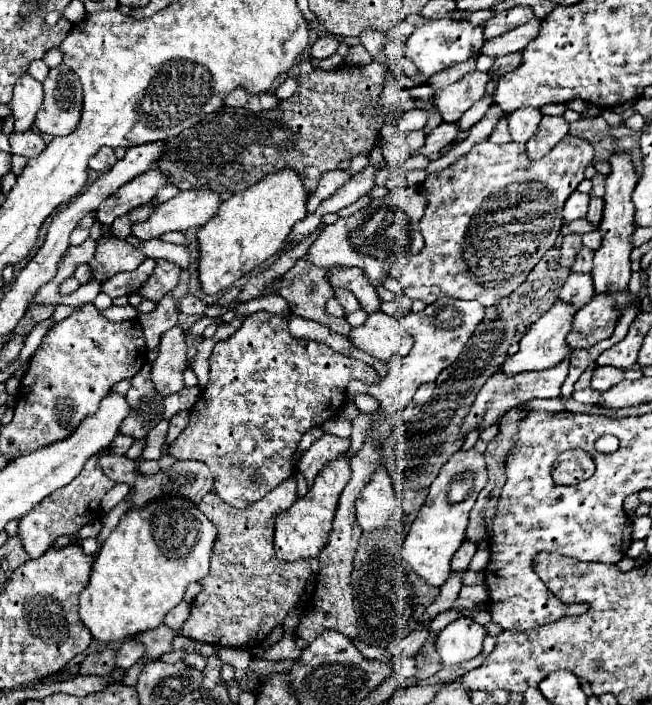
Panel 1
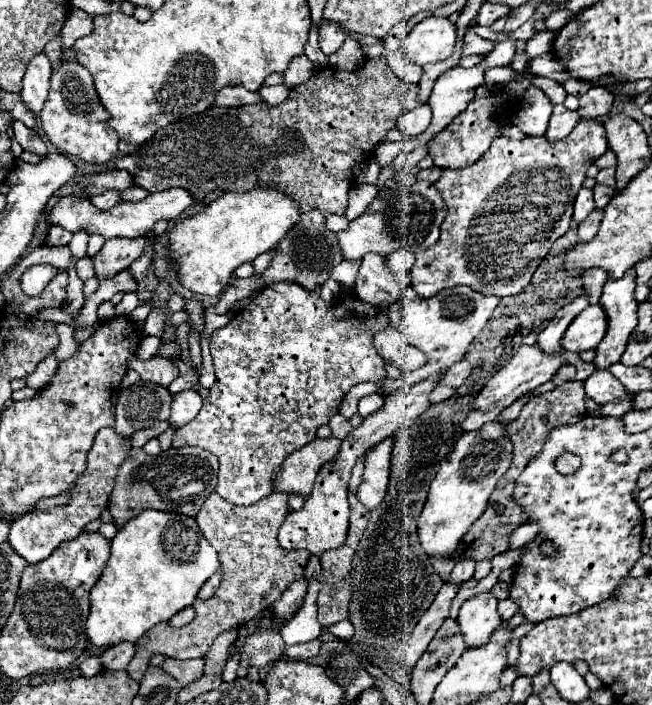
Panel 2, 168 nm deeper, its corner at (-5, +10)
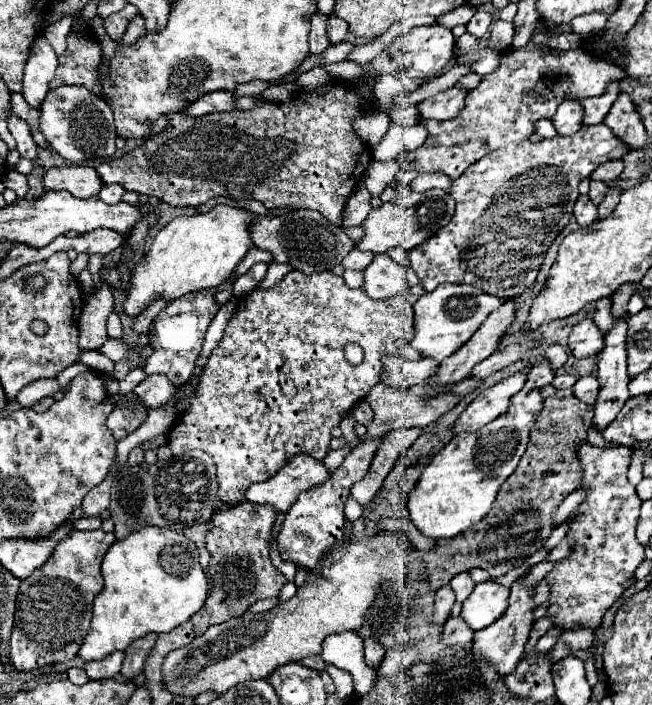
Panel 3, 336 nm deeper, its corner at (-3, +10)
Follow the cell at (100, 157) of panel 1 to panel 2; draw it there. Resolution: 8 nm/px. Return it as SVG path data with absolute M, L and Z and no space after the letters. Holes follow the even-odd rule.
M64 62L52 74L50 96L40 112L40 126L48 140L66 156L78 156L90 164L104 164L118 154L118 134L108 126L108 112L100 104L90 72L82 64Z

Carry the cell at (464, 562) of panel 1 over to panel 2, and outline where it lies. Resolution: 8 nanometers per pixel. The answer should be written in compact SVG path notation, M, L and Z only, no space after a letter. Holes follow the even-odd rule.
M456 560L456 566L454 566L448 582L450 584L464 584L464 582L472 580L474 566L476 566L476 562L472 562L472 560Z

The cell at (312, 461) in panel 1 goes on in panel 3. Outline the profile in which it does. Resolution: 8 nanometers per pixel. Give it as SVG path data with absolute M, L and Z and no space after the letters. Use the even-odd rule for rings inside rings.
M294 454L278 474L266 482L252 484L246 490L246 500L256 504L272 504L278 512L288 512L300 492L322 484L328 478L328 468L322 460L314 460L310 454Z

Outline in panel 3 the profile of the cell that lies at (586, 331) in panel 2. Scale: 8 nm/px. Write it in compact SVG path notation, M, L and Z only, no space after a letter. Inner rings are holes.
M586 318L574 324L568 336L568 348L576 358L590 358L602 350L602 332L594 320Z

